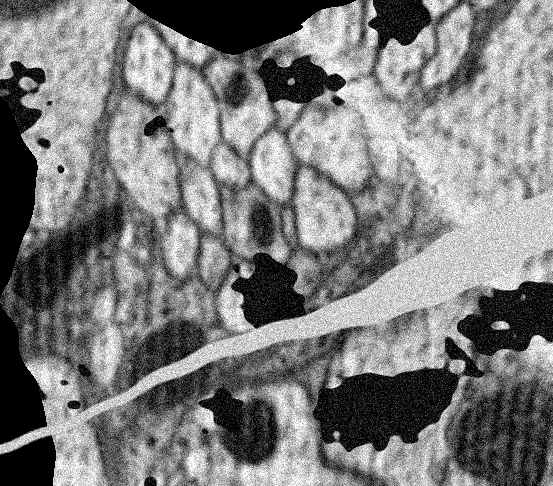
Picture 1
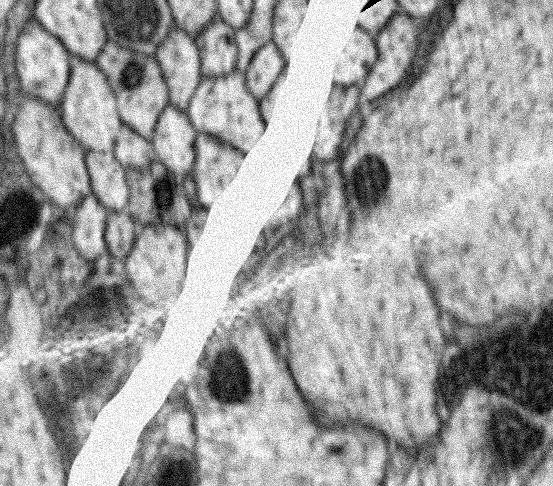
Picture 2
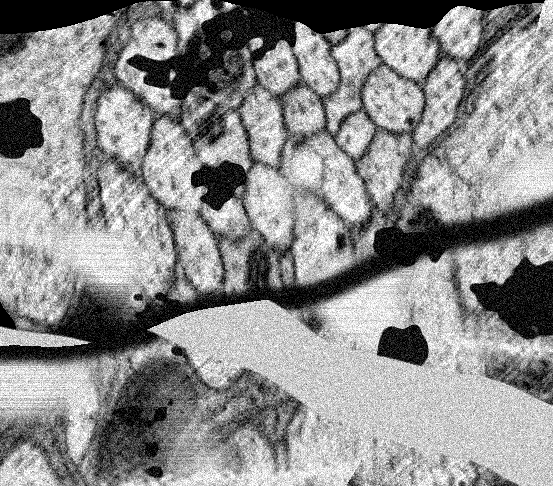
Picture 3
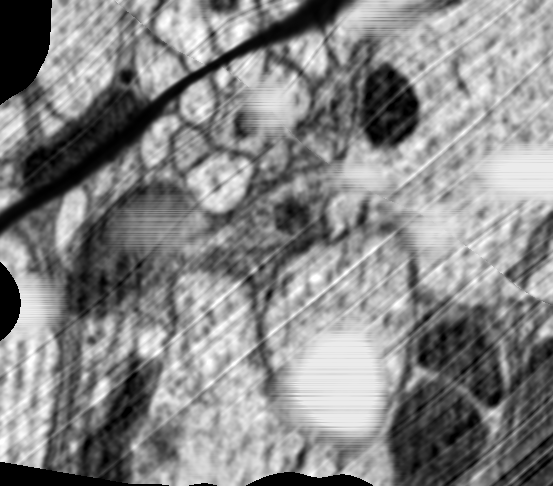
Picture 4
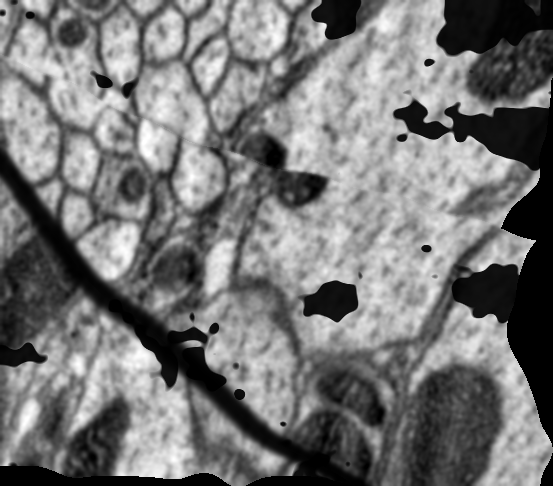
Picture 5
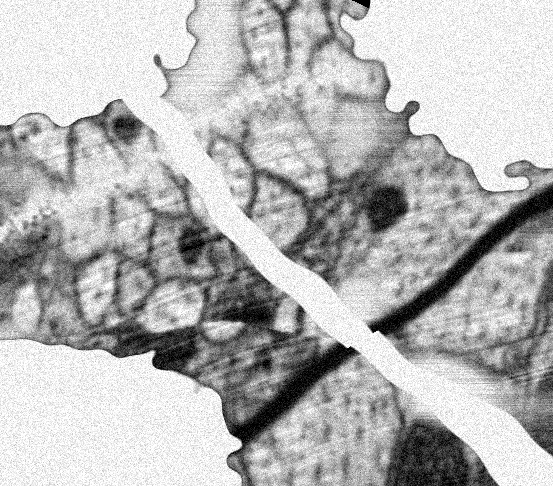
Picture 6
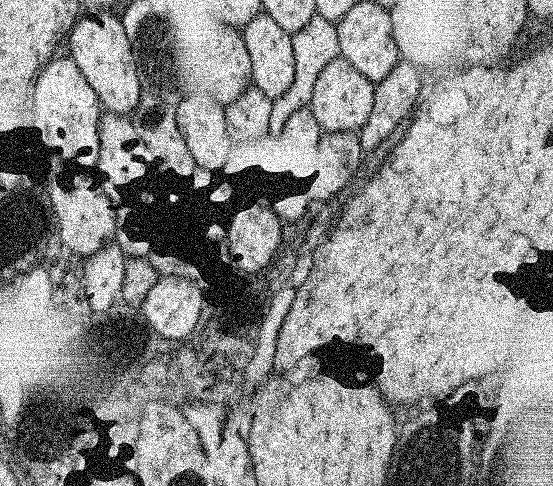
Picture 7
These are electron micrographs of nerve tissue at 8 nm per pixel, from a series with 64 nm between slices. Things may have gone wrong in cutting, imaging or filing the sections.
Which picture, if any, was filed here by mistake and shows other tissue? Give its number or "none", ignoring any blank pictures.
none

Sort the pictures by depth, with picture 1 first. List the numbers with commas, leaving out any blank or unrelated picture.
1, 2, 3, 4, 5, 6, 7

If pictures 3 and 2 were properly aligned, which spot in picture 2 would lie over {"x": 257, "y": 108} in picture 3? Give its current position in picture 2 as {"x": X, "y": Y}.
{"x": 175, "y": 62}

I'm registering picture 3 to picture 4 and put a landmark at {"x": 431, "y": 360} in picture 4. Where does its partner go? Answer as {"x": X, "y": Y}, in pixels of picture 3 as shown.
{"x": 514, "y": 375}

